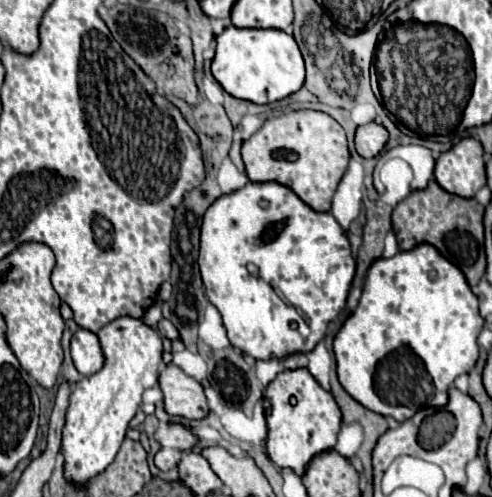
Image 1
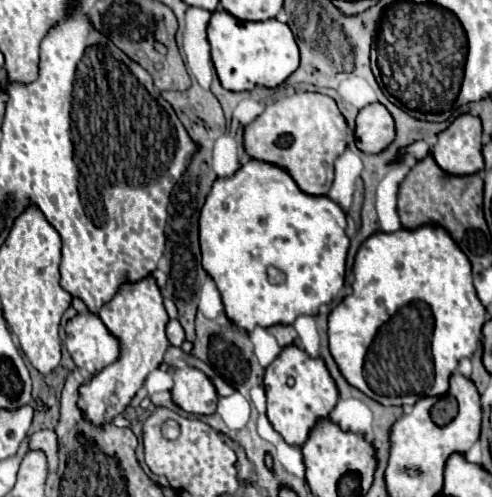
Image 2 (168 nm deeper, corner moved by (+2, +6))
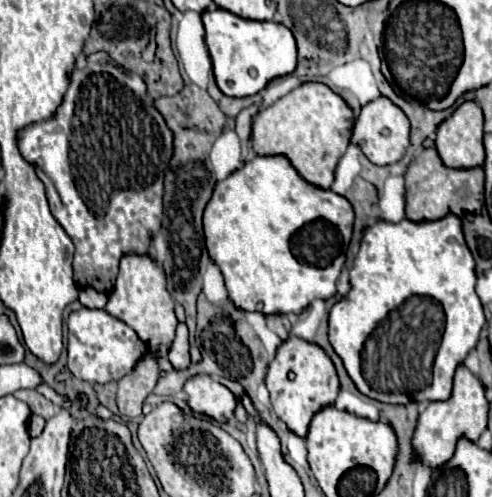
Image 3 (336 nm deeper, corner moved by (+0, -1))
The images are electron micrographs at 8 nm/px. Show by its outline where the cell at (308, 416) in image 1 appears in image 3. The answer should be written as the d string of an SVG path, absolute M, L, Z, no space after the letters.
M288 336L278 352L276 358L270 362L268 366L268 374L266 374L266 386L270 390L270 400L272 400L272 408L278 414L278 418L298 436L306 436L308 434L308 424L312 420L312 416L328 406L334 404L336 396L338 396L338 374L336 368L332 364L332 360L328 358L328 354L312 342L306 342L298 336Z

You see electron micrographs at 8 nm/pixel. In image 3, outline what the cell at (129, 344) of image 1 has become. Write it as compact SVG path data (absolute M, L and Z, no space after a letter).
M124 254L120 258L120 272L110 292L106 312L130 324L130 328L134 328L138 336L144 342L148 342L152 356L154 356L154 350L158 352L158 356L168 354L170 340L174 338L178 320L174 314L174 300L166 290L166 274L156 264L154 258L150 258L148 254Z

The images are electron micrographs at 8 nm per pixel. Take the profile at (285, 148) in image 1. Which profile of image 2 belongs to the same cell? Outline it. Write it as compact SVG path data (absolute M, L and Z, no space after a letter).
M294 93L292 97L284 97L268 105L264 113L258 115L244 129L244 149L250 155L250 159L264 161L284 169L304 193L328 195L328 189L332 187L332 179L334 179L334 161L346 149L346 131L348 131L346 119L342 117L342 113L338 111L336 103L330 97L320 93Z

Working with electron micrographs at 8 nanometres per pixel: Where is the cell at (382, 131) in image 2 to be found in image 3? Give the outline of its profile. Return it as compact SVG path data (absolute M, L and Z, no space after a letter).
M378 96L376 100L362 106L360 116L356 120L356 126L354 126L352 144L358 146L372 164L378 164L378 166L394 164L404 156L404 152L410 144L408 116L396 104L392 104L392 100L388 100L386 96Z

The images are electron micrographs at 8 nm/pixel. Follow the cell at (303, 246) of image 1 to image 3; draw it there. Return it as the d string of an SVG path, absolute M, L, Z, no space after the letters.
M256 156L248 162L244 162L242 168L234 170L228 178L220 180L216 186L214 186L214 194L204 210L204 236L206 236L206 248L208 248L208 254L210 258L220 266L222 270L222 276L226 280L226 290L232 298L232 302L244 310L244 312L252 312L256 310L256 306L262 308L262 312L266 314L288 314L288 312L296 312L300 314L312 300L316 298L330 298L336 294L336 280L340 276L340 270L344 266L344 260L346 260L346 248L350 244L350 238L352 238L352 222L354 222L354 210L352 210L352 204L332 192L332 190L324 190L324 188L318 188L310 182L306 182L298 170L290 164L290 160L286 156Z

